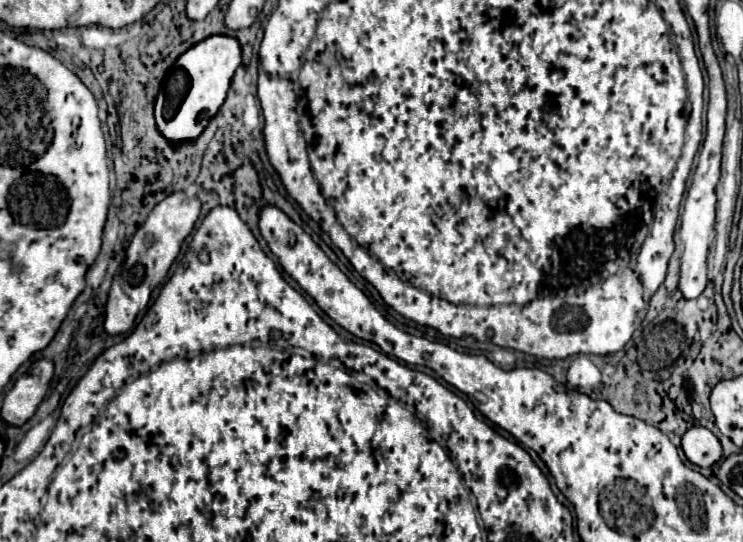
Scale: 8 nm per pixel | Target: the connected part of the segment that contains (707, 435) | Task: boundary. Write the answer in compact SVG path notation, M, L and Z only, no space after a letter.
M703 426L689 428L681 438L681 448L687 460L699 468L709 468L721 458L719 438Z

